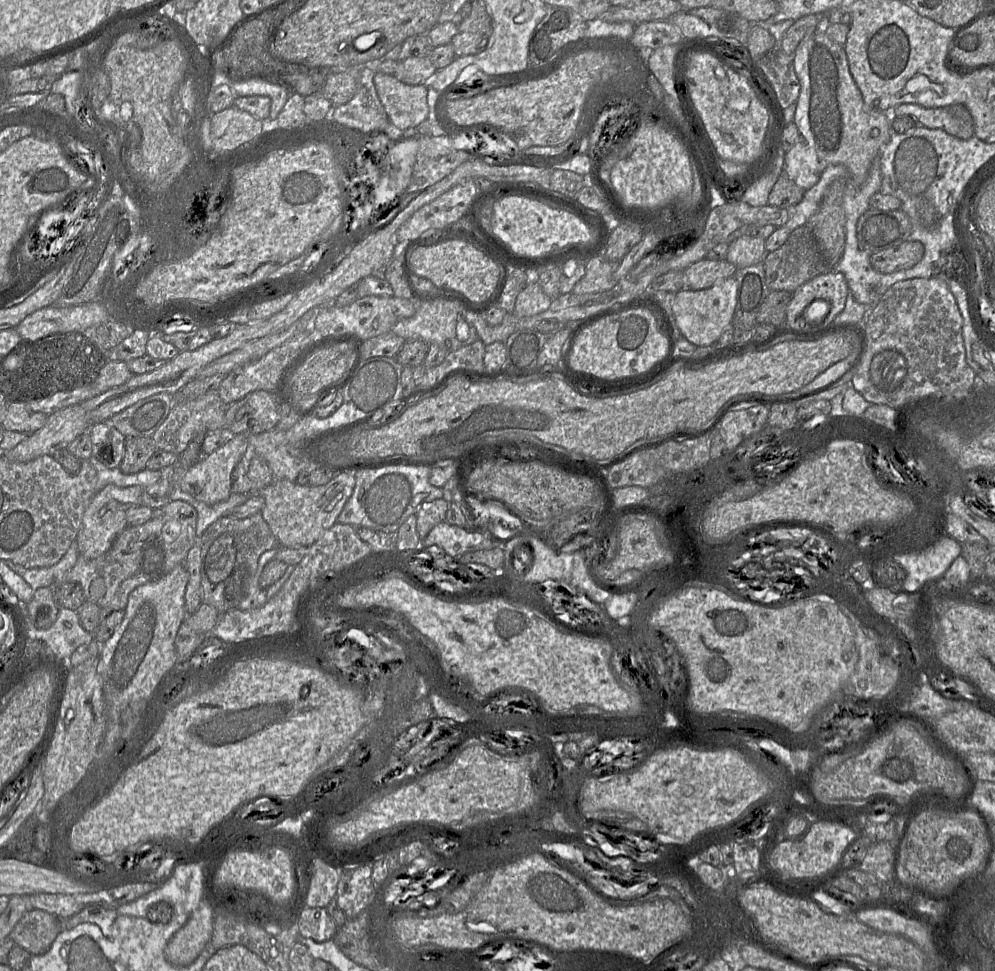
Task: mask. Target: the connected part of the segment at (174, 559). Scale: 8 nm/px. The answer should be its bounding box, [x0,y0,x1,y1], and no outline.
[61,491,197,610]

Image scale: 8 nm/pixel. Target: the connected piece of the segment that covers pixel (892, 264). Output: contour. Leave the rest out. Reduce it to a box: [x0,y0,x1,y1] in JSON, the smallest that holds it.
[870,240,924,274]

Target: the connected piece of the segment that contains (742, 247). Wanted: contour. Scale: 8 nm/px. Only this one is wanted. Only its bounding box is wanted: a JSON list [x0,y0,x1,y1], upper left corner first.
[726,235,766,268]

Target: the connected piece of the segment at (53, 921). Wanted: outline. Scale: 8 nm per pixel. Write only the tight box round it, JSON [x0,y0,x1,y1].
[10,909,63,955]

